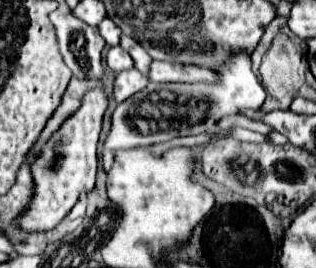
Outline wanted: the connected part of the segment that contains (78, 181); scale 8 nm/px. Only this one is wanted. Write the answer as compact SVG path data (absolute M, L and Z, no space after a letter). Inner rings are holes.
M101 89L89 91L83 97L79 111L63 123L63 127L45 145L41 157L31 163L31 173L37 187L35 187L35 195L31 199L29 209L19 219L25 231L53 229L71 211L79 195L89 193L93 189L95 175L97 175L97 143L99 143L105 109L107 109L105 93ZM63 157L67 157L67 169L55 169L55 163Z

